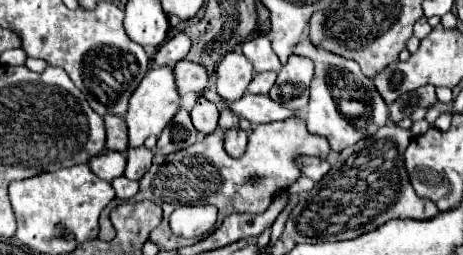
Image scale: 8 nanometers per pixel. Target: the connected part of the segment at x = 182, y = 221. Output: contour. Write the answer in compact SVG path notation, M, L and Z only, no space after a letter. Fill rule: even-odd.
M182 206L176 208L170 216L172 232L184 238L202 238L206 236L218 218L214 206Z

